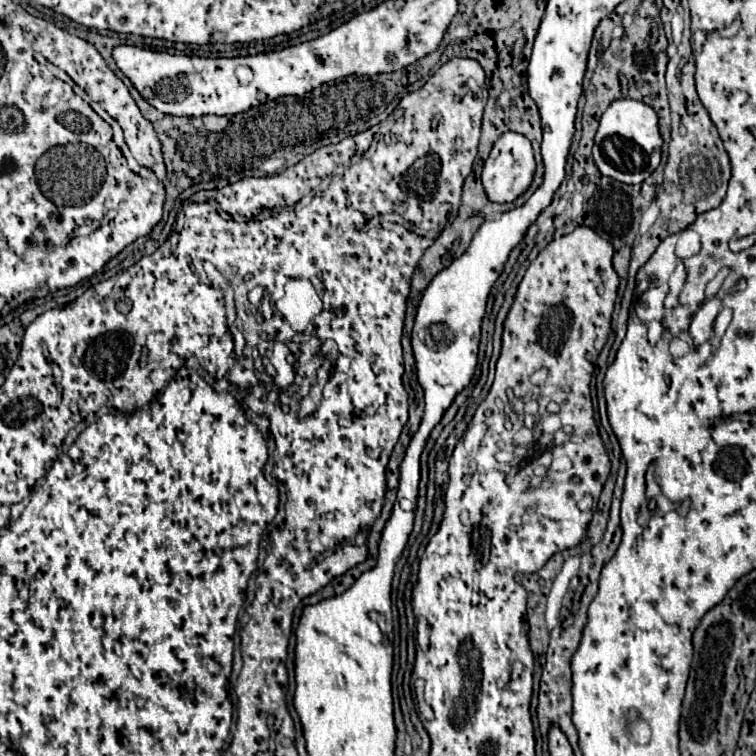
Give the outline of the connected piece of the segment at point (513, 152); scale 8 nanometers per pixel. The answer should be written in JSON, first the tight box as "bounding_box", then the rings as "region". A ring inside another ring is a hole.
{"bounding_box":[482,131,536,203],"region":[[[506,131],[504,135],[498,137],[498,141],[492,147],[490,157],[484,163],[484,169],[482,169],[484,191],[488,193],[488,197],[492,201],[498,201],[498,203],[514,201],[518,195],[522,195],[530,187],[534,169],[536,169],[536,163],[534,163],[534,153],[532,153],[530,141],[520,133]]]}

